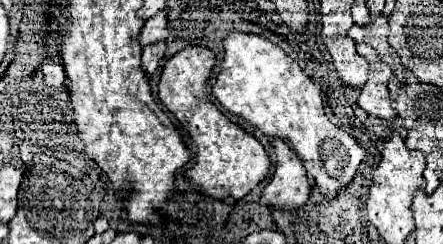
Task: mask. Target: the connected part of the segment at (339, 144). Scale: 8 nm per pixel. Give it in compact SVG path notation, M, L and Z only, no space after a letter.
M230 33L224 41L224 49L226 55L222 61L222 71L212 87L214 97L220 101L220 105L226 111L242 117L246 123L254 125L264 135L286 141L302 159L304 169L314 179L324 199L334 199L336 193L340 193L350 185L350 181L356 175L356 169L366 157L366 151L362 149L362 145L358 145L358 141L350 133L338 129L334 123L328 121L322 105L320 87L308 75L304 75L304 71L298 67L298 63L292 57L288 57L278 45L270 43L264 37L250 35L250 33Z

